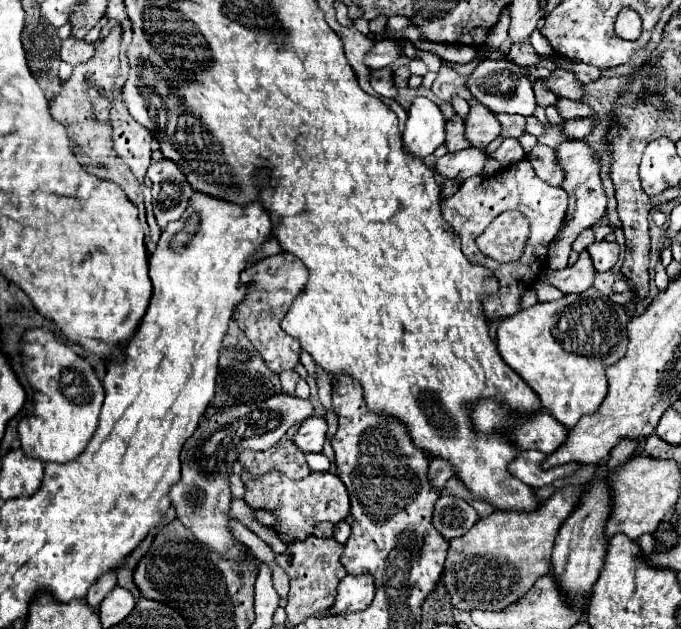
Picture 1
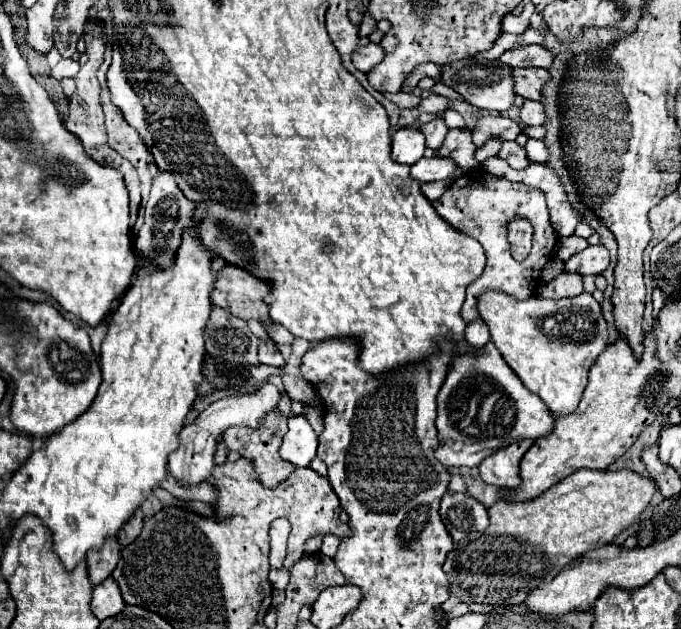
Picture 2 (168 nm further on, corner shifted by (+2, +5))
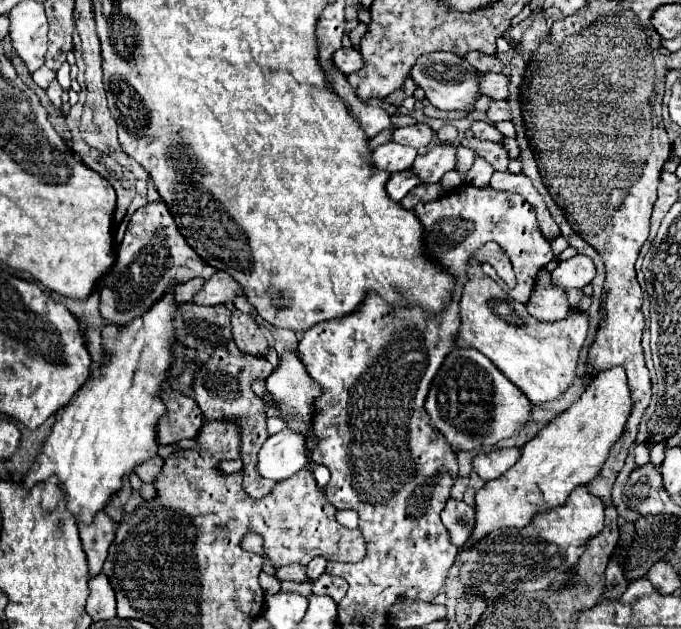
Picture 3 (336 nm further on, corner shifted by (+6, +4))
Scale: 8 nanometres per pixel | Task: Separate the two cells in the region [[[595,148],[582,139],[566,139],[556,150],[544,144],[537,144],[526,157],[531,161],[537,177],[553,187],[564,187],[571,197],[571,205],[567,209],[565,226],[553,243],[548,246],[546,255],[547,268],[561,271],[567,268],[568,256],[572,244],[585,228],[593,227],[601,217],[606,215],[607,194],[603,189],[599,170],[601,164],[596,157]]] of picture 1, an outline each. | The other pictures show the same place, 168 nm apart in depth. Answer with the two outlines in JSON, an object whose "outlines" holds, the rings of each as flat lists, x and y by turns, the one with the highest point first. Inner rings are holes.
{"outlines":[[[566,139,558,146,556,151,557,159,560,160,564,172,567,173,563,187,571,197,571,205,567,209,563,230,548,246,546,266,553,269,553,271,561,271,567,268,572,244,579,237,581,231,593,227,601,220,602,216,606,215,608,199,599,177,601,164,599,158,596,157,595,148,589,142,582,139]],[[538,143,526,155,527,159,531,161,538,178,541,178,546,184,553,185,553,187,562,187,564,185,567,173,564,172,564,167,557,159,556,150]]]}

